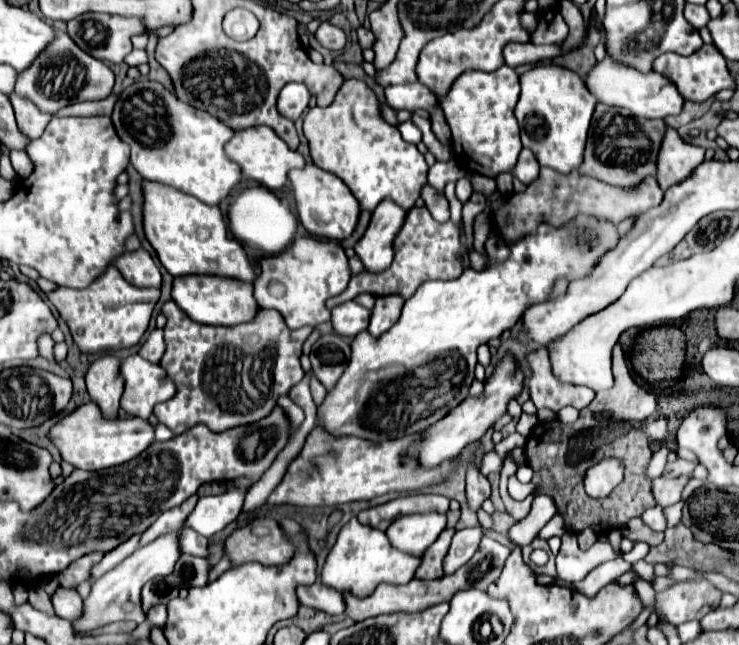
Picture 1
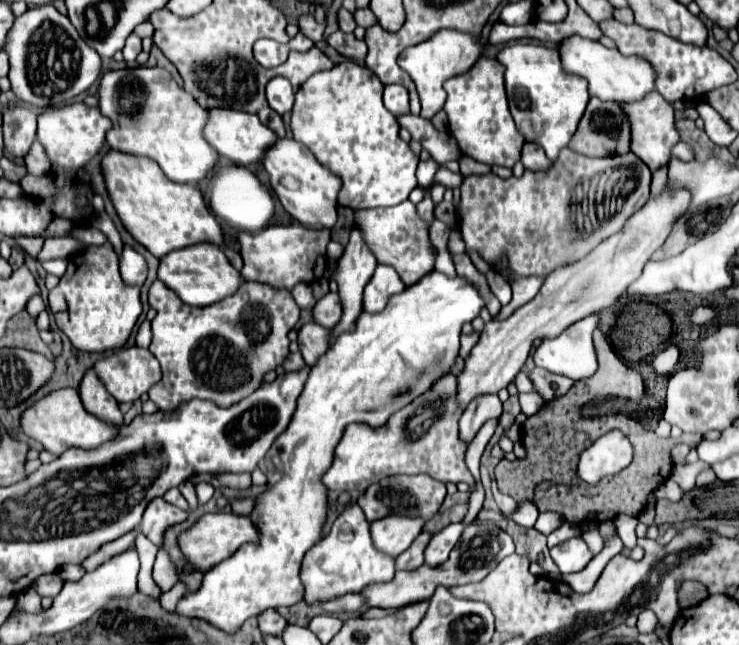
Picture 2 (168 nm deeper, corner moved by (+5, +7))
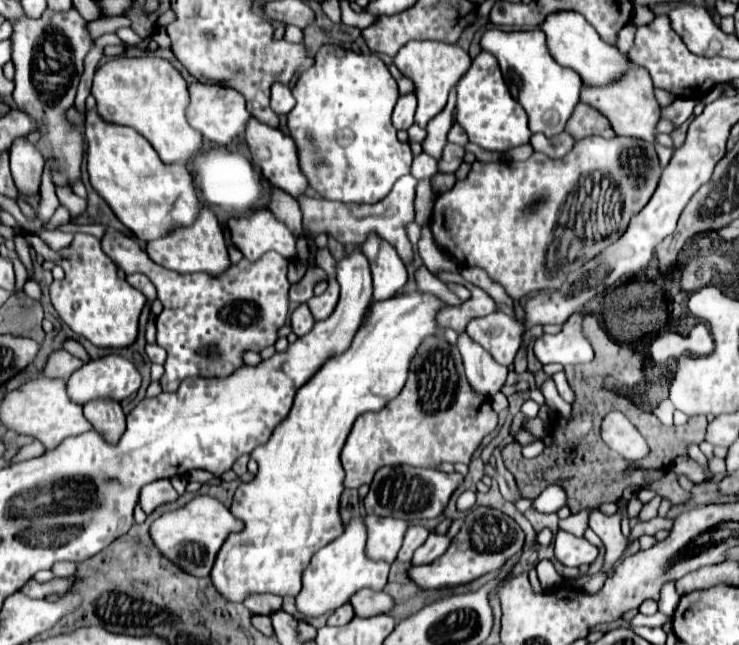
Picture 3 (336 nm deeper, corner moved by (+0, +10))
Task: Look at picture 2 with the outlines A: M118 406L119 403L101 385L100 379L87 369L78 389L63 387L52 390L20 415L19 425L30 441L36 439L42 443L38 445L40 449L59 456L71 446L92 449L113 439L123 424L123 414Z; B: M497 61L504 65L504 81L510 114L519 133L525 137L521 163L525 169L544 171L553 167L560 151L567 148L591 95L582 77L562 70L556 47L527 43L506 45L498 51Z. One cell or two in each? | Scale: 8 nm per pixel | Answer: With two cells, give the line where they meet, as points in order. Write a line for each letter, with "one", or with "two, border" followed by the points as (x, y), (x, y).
A: two, border (78, 389), (77, 392), (81, 404), (89, 412), (101, 420), (114, 424), (118, 428)
B: two, border (526, 141), (532, 140), (537, 143), (552, 162)

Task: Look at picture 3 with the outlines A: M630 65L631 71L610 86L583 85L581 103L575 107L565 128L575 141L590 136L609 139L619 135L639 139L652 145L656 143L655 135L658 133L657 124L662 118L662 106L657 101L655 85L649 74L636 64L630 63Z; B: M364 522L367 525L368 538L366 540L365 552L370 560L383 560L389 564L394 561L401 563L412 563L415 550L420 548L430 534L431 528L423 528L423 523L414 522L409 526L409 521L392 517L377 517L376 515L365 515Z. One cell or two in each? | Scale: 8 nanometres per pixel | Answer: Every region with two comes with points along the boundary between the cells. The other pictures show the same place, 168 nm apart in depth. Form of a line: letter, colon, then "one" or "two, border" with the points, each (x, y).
A: two, border (581, 103), (596, 107), (608, 120), (609, 125), (616, 134)
B: two, border (409, 526), (405, 531), (395, 558), (396, 560)

